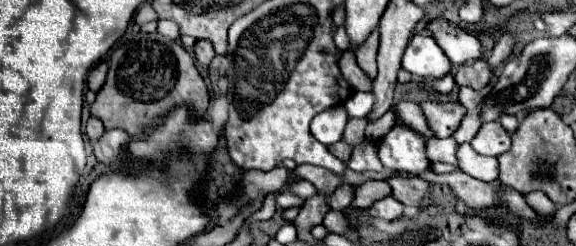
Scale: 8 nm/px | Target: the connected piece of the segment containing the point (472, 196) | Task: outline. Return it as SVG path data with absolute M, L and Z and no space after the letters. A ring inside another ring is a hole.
M428 169L420 175L429 183L448 183L452 195L464 203L470 213L480 213L484 209L500 205L500 187L502 183L496 179L492 183L478 181L462 171L452 171L448 174L435 174Z

